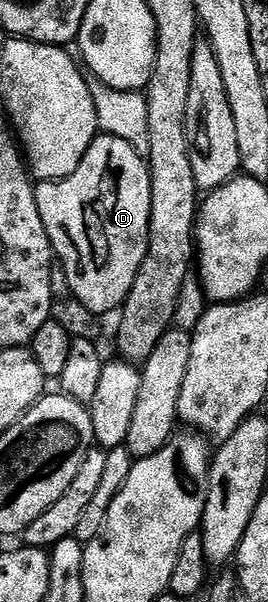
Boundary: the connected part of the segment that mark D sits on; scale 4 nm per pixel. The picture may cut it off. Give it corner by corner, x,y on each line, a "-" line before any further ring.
101,133
91,141
83,161
79,161
79,169
75,169
71,177
38,182
33,196
39,217
43,217
43,229
47,229
56,262
69,282
72,298
96,316
124,307
125,298
131,293
131,285
135,285
135,277
143,265
143,257
147,257
151,221
148,162
127,140

